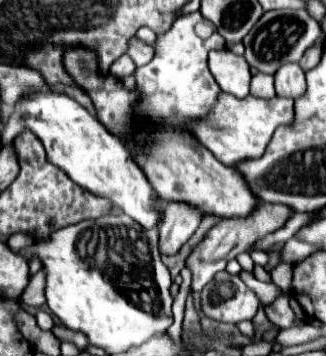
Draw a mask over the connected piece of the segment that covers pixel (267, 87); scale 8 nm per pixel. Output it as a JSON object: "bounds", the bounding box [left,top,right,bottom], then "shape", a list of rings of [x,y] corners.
{"bounds":[251,74,275,98],"shape":[[[255,74],[251,78],[251,94],[259,96],[259,98],[273,98],[275,96],[275,88],[273,88],[273,76],[269,74]]]}

